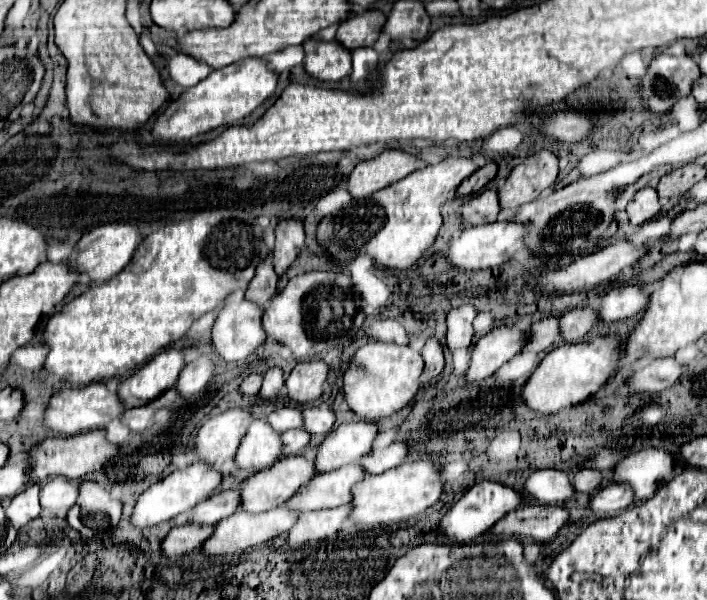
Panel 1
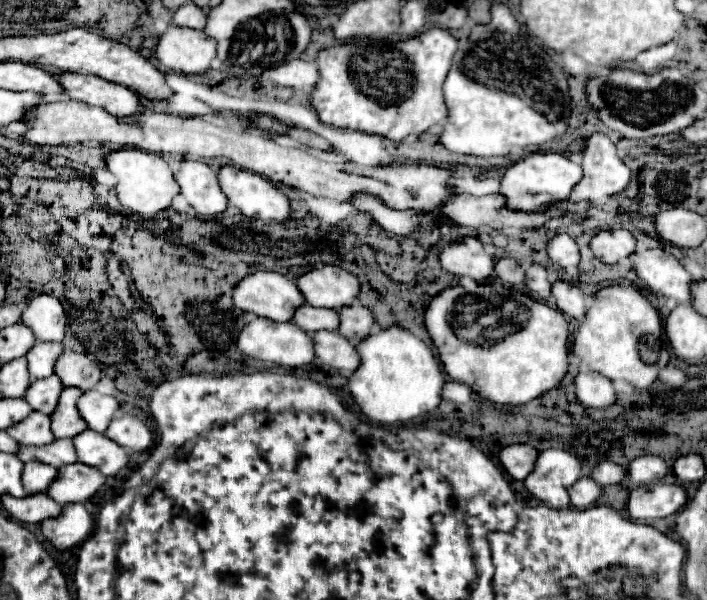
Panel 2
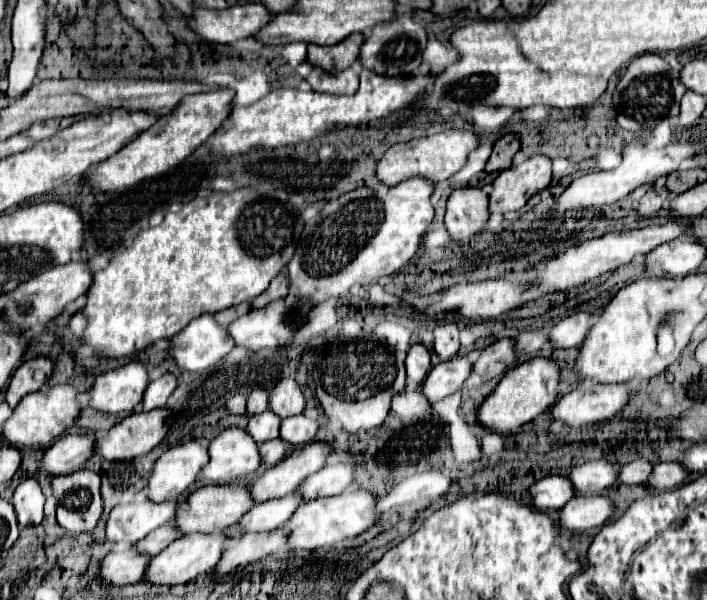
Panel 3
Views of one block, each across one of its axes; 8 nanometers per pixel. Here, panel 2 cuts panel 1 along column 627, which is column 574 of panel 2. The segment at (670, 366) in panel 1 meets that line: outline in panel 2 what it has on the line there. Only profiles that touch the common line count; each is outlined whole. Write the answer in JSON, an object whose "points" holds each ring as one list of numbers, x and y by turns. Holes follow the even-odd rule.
{"points":[[580,372,574,380,574,386,576,396,584,406,604,410,616,402,614,384,596,372]]}

